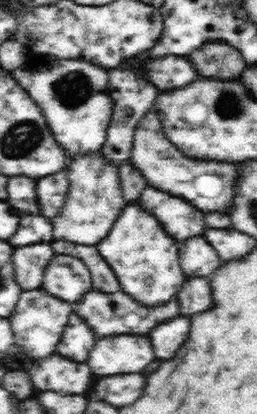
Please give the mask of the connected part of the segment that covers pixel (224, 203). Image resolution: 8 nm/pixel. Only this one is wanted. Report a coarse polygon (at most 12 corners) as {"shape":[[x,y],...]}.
{"shape":[[149,110],[128,161],[147,187],[201,211],[231,207],[239,163],[198,160]]}

